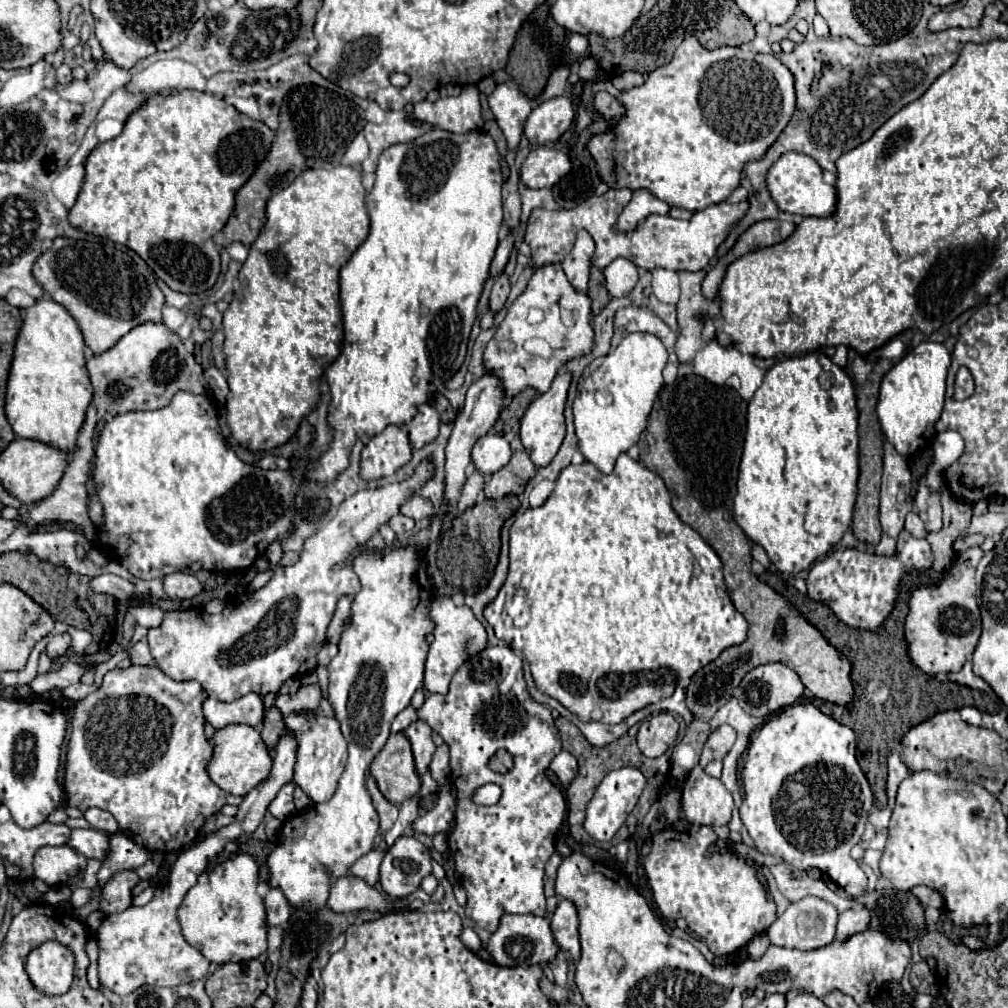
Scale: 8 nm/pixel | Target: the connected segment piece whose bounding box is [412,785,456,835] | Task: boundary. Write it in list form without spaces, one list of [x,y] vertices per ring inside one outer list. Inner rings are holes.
[[[444,785],[440,795],[438,795],[438,805],[420,815],[418,819],[414,819],[412,829],[418,835],[436,835],[436,833],[446,833],[452,819],[454,819],[454,807],[456,807],[456,799],[454,799],[454,787],[452,785]]]

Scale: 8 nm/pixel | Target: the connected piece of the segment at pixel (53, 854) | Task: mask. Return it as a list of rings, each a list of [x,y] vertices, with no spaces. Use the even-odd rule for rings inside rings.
[[[42,847],[34,855],[34,877],[42,879],[48,887],[66,883],[86,867],[86,857],[78,855],[72,847]]]

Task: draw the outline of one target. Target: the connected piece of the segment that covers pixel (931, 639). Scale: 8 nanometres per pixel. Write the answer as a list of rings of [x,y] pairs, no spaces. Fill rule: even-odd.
[[[972,547],[960,553],[948,571],[948,579],[942,579],[940,587],[922,587],[910,597],[910,613],[906,617],[906,641],[912,661],[928,675],[960,671],[966,657],[976,649],[980,639],[980,611],[976,603],[976,565],[984,551]]]

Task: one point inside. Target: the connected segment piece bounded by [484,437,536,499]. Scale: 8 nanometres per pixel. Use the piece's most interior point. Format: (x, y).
(512, 478)

